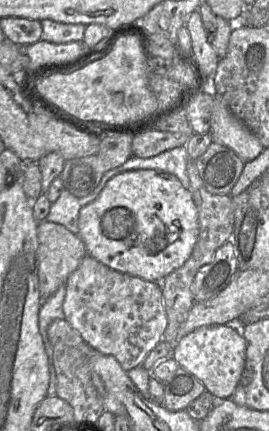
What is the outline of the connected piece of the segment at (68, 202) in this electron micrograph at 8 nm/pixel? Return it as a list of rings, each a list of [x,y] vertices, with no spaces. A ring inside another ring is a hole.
[[[117,167],[107,171],[94,191],[86,197],[78,198],[63,188],[59,198],[51,204],[50,212],[46,218],[46,221],[62,224],[73,234],[78,235],[80,210],[97,199],[107,184],[102,182],[108,174],[111,175],[111,173],[114,173],[111,177],[109,176],[106,182],[123,172],[127,172],[123,171],[123,167]]]

